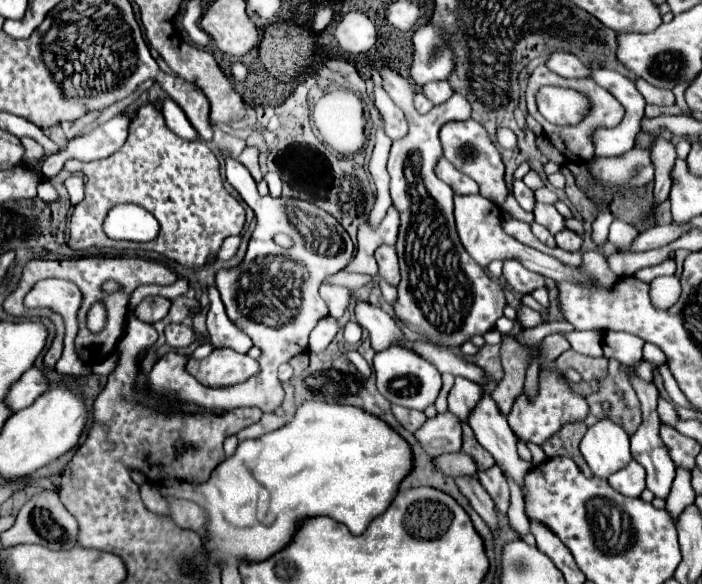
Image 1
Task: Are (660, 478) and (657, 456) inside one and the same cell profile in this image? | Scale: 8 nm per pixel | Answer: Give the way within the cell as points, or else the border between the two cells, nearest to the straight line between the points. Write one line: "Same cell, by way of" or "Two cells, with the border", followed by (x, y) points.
Same cell, by way of (663, 467)

